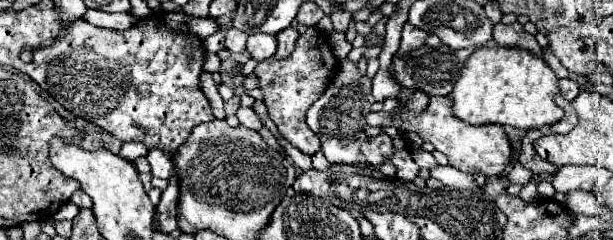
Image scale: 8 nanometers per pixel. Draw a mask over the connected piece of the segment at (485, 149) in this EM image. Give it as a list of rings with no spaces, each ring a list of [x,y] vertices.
[[[431,96],[429,108],[421,114],[403,112],[393,114],[393,112],[369,112],[367,114],[367,124],[369,126],[395,126],[401,128],[403,132],[415,132],[419,134],[425,142],[431,142],[435,150],[443,152],[449,158],[449,166],[467,172],[467,174],[485,174],[487,178],[499,176],[507,164],[511,162],[511,146],[507,140],[507,134],[503,132],[503,126],[497,124],[487,124],[487,126],[471,126],[465,124],[463,120],[457,120],[451,112],[453,102],[449,96]]]

